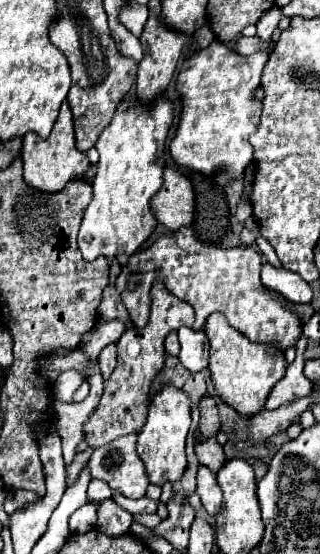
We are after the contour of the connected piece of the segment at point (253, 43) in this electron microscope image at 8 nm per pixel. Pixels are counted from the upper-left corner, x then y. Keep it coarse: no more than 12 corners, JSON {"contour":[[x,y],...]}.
{"contour":[[241,36],[237,52],[255,54],[263,48],[261,38]]}

